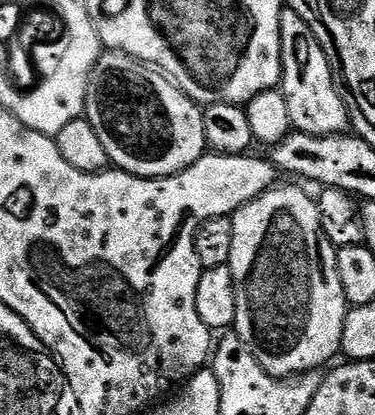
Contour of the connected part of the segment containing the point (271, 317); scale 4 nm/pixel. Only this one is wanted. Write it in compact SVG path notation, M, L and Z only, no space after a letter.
M277 184L262 196L250 200L245 206L241 206L235 214L231 215L231 220L234 224L234 244L230 247L230 260L227 266L232 269L234 284L236 285L236 325L234 333L243 340L246 348L250 348L250 352L254 352L258 364L262 364L262 368L266 368L266 372L275 378L291 380L299 375L310 374L327 367L329 365L327 362L335 354L339 355L341 353L340 341L342 340L344 317L348 315L350 307L346 296L342 292L342 280L338 280L337 247L333 246L330 239L324 234L317 199L313 195L311 198L306 191L299 190L296 186Z

